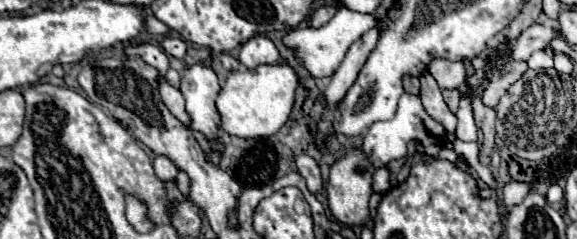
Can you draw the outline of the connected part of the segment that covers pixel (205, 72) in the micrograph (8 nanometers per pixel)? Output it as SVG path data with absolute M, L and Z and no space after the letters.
M192 64L182 72L180 92L186 100L186 112L192 118L192 128L200 130L208 140L218 134L220 116L216 110L216 96L220 92L218 78L210 66Z

